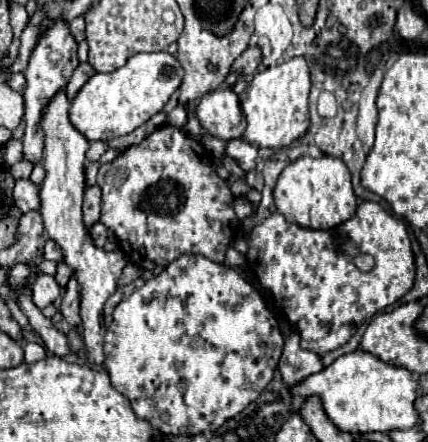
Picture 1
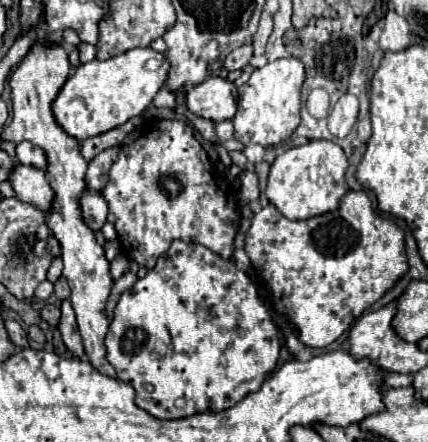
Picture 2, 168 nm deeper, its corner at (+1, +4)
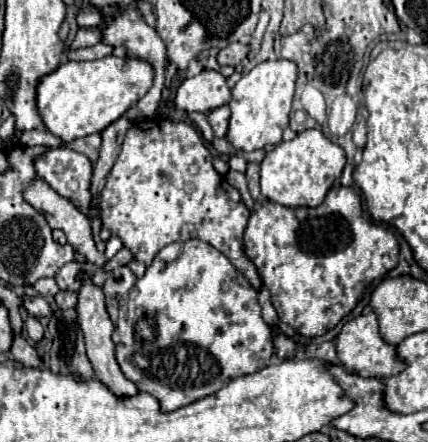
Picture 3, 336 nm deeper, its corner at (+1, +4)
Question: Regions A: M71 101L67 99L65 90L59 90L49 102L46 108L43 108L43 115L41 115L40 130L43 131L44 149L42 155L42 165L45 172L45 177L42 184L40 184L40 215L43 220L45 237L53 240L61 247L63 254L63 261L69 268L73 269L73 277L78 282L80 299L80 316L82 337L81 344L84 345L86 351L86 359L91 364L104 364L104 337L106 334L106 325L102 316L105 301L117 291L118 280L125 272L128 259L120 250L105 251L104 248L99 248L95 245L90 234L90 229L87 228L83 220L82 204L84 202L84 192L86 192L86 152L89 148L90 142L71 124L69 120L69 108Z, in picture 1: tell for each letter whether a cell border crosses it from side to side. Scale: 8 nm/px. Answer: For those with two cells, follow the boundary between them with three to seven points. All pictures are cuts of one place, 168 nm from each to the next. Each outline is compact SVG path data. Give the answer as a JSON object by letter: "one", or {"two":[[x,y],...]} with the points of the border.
{"A":"one"}

